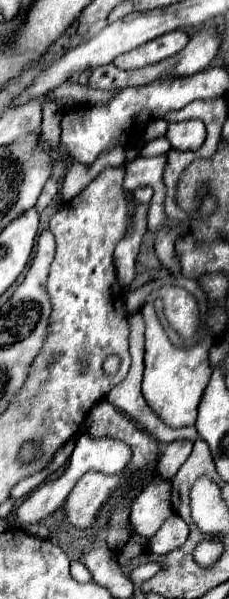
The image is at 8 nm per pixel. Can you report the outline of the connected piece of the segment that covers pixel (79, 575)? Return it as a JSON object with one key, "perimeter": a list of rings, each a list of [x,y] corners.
{"perimeter":[[[73,561],[73,563],[71,563],[71,575],[73,575],[79,583],[91,581],[91,573],[89,573],[89,569],[87,569],[81,561]]]}

